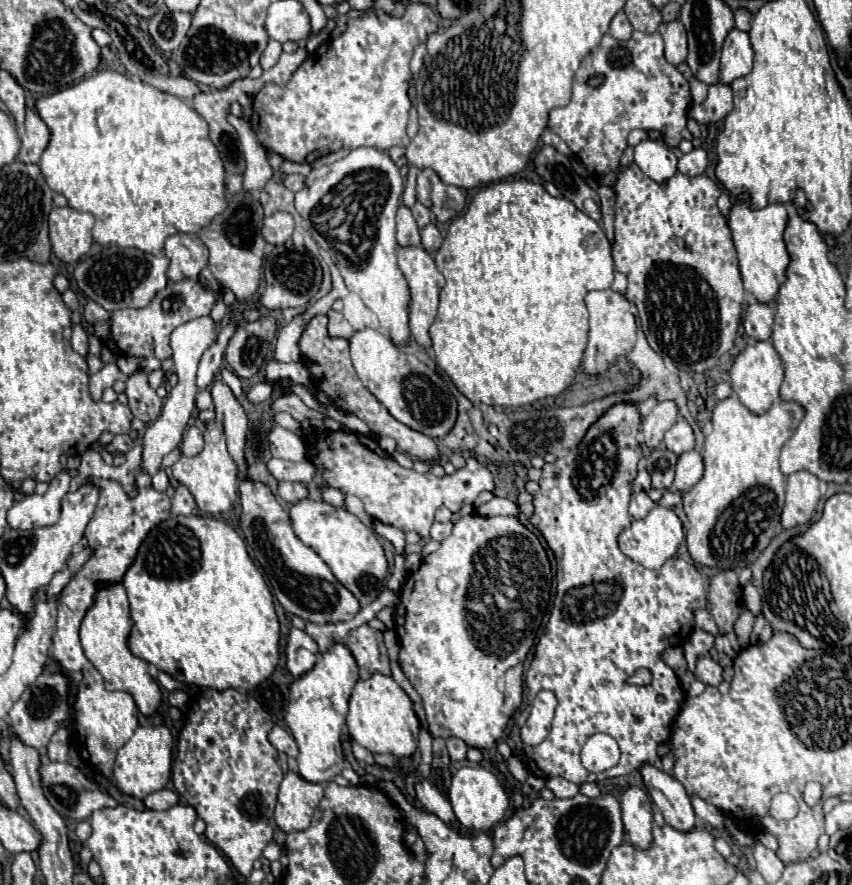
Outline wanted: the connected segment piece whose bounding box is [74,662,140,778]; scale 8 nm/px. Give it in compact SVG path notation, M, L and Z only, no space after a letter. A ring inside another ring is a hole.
M90 662L82 668L82 680L78 684L76 702L74 702L74 726L82 742L84 760L92 766L94 772L102 774L104 778L112 776L116 752L138 728L138 714L140 714L138 706L128 692L108 692L104 688L104 680L100 672Z

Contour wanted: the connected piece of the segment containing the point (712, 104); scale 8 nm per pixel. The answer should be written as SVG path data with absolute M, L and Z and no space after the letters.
M718 82L708 86L708 98L702 104L692 106L690 116L700 124L710 124L728 116L730 110L732 110L732 88L728 84Z

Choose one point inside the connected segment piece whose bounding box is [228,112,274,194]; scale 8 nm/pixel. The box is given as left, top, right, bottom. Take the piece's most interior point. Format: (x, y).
(258, 172)

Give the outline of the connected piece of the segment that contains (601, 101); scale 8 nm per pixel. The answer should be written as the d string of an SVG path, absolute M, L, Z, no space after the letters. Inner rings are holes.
M634 32L632 38L626 42L620 42L610 34L604 34L600 44L582 60L580 68L576 70L570 104L554 108L550 112L548 128L568 144L568 148L582 160L582 164L590 174L604 176L618 168L622 152L626 150L628 132L634 128L666 130L668 146L678 146L682 138L692 140L692 134L686 128L686 110L690 100L692 96L686 78L678 72L676 66L672 66L664 58L664 42L660 32L654 34Z

